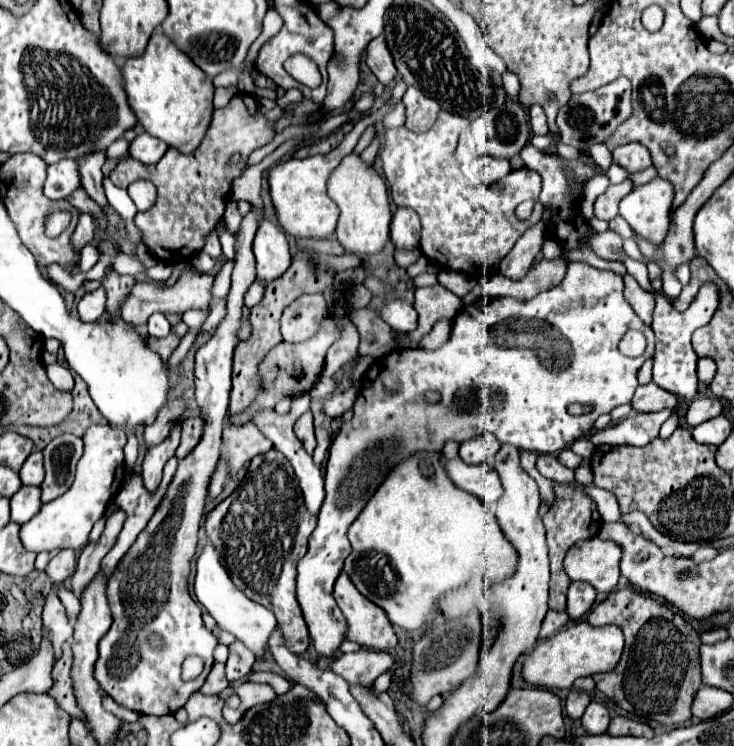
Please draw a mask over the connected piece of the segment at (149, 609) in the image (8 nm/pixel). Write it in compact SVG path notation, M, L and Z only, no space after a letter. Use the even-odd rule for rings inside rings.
M251 206L251 210L243 216L239 230L235 232L235 268L227 296L227 316L195 356L195 400L203 418L203 438L187 454L187 458L179 460L167 494L163 496L149 524L137 536L135 544L119 560L117 570L107 582L107 600L111 606L113 624L99 642L99 658L95 662L93 676L117 704L139 714L175 714L185 706L189 696L203 686L213 666L217 638L205 628L201 620L201 608L187 590L187 580L191 574L191 558L195 556L197 548L197 532L207 502L209 480L219 460L221 430L231 392L233 350L239 342L237 328L241 320L243 296L257 280L251 244L259 228L259 220L261 212ZM153 632L165 638L165 648L155 650L147 644L147 638ZM189 654L203 658L205 666L195 680L185 682L181 678L181 666Z

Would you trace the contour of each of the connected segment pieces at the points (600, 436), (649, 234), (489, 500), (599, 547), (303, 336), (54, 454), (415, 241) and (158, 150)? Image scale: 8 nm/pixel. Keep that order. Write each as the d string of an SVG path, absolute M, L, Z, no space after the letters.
M661 410L655 414L631 414L623 422L609 426L591 436L591 442L601 444L631 444L631 446L647 446L653 438L657 438L661 424L671 416L671 410Z
M663 178L635 186L621 202L619 214L629 222L635 236L661 246L669 230L669 208L673 202L673 186Z
M453 458L445 462L445 470L459 488L479 496L487 504L487 508L497 506L497 500L503 494L503 486L499 474L489 464L471 466L465 464L461 458Z
M579 540L565 556L565 572L571 580L589 582L597 592L611 592L619 580L621 550L611 540Z
M303 294L291 302L281 316L281 334L285 342L303 342L315 334L319 320L327 316L323 294Z
M61 434L53 438L43 450L45 480L41 484L41 500L51 502L51 498L61 496L73 484L75 464L81 458L83 442L73 434Z
M397 208L391 222L391 240L397 250L419 248L419 230L421 222L415 212L409 208Z
M147 132L137 134L129 146L129 156L143 164L157 164L165 152L167 152L167 144Z

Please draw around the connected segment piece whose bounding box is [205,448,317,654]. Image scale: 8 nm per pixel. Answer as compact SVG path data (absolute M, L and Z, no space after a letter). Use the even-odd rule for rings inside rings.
M275 448L263 456L255 456L249 464L247 480L205 516L207 538L219 552L219 560L233 584L275 614L285 645L293 654L307 652L311 644L295 596L295 566L307 552L307 540L315 526L317 518L307 514L303 506L303 494L295 486L291 464Z

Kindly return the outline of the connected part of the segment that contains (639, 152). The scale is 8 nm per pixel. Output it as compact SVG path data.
M631 142L613 150L613 162L623 166L627 172L641 172L651 166L651 154L643 144Z

